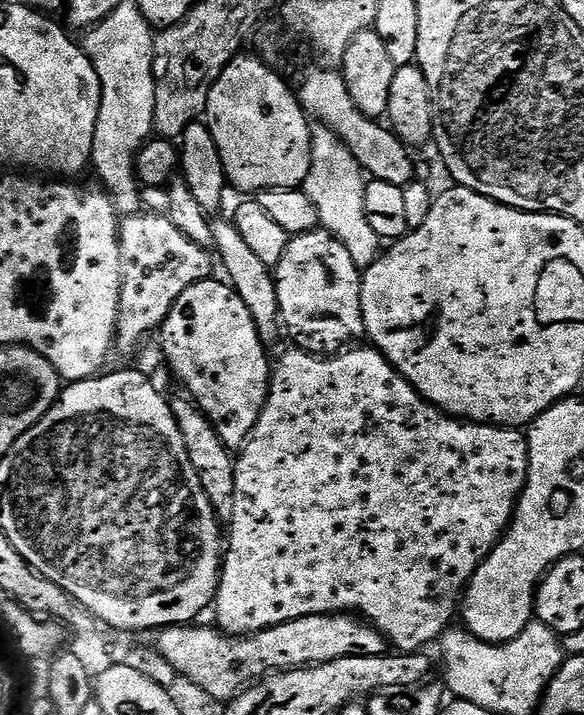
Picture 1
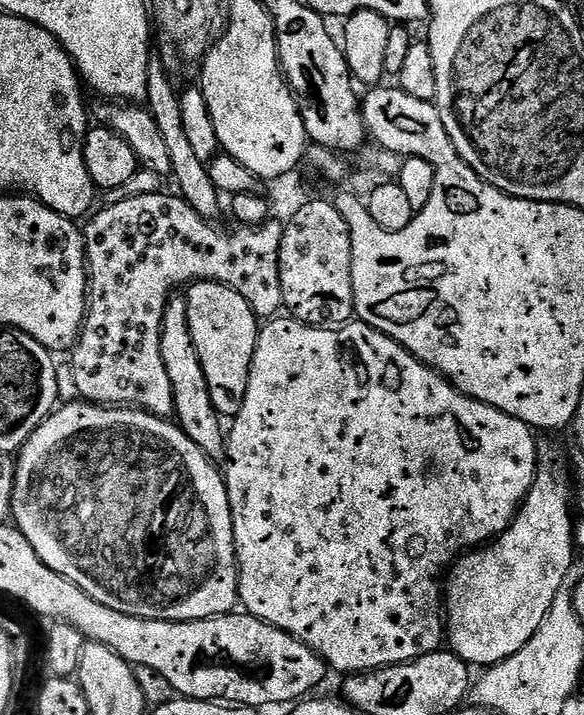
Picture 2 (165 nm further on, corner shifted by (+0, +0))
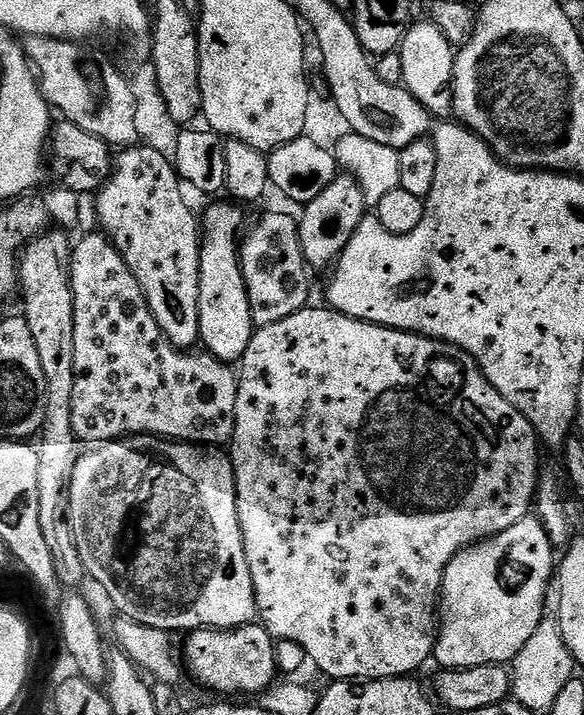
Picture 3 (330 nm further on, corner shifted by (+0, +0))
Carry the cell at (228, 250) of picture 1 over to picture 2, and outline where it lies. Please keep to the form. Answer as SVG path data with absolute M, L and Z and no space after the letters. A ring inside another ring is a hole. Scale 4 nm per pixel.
M158 52L151 53L148 57L147 64L147 94L146 104L149 112L158 123L162 138L166 141L166 146L169 147L171 158L172 176L176 180L179 188L179 193L184 197L188 204L194 206L198 214L203 217L214 220L220 212L220 193L213 184L213 180L209 176L207 165L200 161L182 125L182 112L179 93L174 90L175 83L165 70L165 64L161 60Z

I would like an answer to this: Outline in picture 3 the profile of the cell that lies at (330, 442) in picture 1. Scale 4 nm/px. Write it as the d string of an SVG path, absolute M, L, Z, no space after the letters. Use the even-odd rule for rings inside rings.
M309 306L290 314L290 318L282 318L282 322L274 322L265 328L256 328L252 334L250 346L246 346L246 354L238 361L238 379L236 382L236 425L234 434L230 441L230 459L234 478L236 479L236 505L238 506L238 522L242 530L244 539L244 549L246 550L246 566L250 566L250 578L254 586L256 595L256 610L259 623L277 641L297 644L301 653L308 656L316 663L316 668L320 672L325 672L332 680L391 680L393 678L404 678L415 668L423 666L427 660L431 661L434 656L436 646L436 634L438 631L438 605L440 602L440 587L442 578L448 563L460 553L462 548L467 548L469 544L479 544L481 540L488 540L491 536L502 534L502 530L510 530L514 522L518 522L523 516L529 515L534 504L536 495L536 485L542 469L536 465L536 448L538 449L538 437L536 431L526 422L524 415L480 372L480 367L472 361L472 357L461 352L452 344L444 344L440 340L431 340L429 336L417 336L414 332L400 332L397 328L381 328L378 324L367 324L364 320L355 320L352 316L347 316L337 312L331 306L315 308Z

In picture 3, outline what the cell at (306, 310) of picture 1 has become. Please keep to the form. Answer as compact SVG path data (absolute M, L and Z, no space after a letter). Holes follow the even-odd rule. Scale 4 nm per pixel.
M347 174L337 175L336 179L326 186L326 190L315 193L312 200L304 208L304 213L299 213L300 246L304 255L304 262L309 269L331 269L335 265L340 253L346 250L354 230L364 221L366 205L364 195L353 176Z

